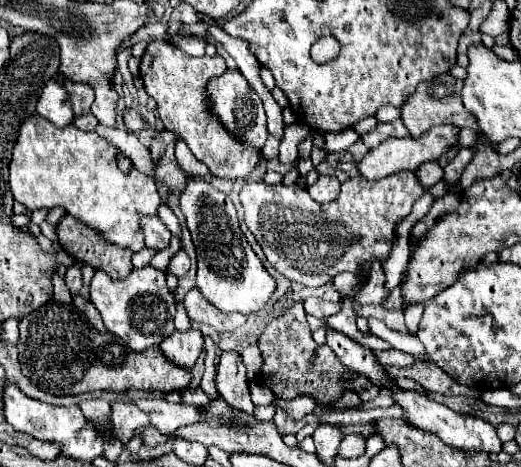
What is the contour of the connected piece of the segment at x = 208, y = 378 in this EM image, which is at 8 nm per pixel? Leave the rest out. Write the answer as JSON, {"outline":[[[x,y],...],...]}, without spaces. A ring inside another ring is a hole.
{"outline":[[[204,336],[204,347],[207,354],[205,358],[205,371],[200,383],[200,388],[208,395],[210,399],[214,399],[218,396],[215,383],[214,383],[214,358],[215,350],[213,341],[208,336]]]}

